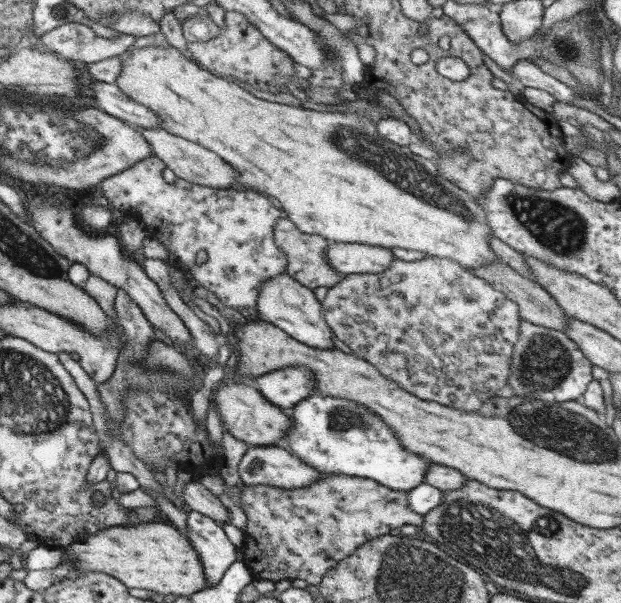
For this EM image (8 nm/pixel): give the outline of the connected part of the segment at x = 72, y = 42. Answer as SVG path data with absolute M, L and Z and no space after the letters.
M72 21L46 31L36 40L59 58L83 65L120 55L135 39L134 35L124 34L112 38L99 37L86 21Z

